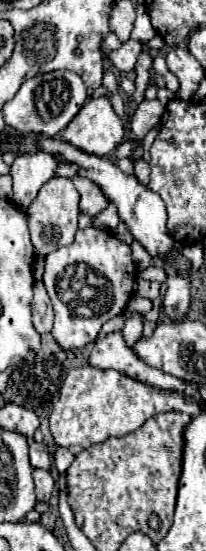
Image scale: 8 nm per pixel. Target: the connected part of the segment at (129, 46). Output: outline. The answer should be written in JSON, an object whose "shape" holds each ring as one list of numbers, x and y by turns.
{"shape":[[128,40,124,42,118,50,112,50,108,54,108,58,112,60,112,64,120,70,120,72,130,72,134,70,134,64,136,64,136,58,142,50,142,44,136,42,136,40]]}

